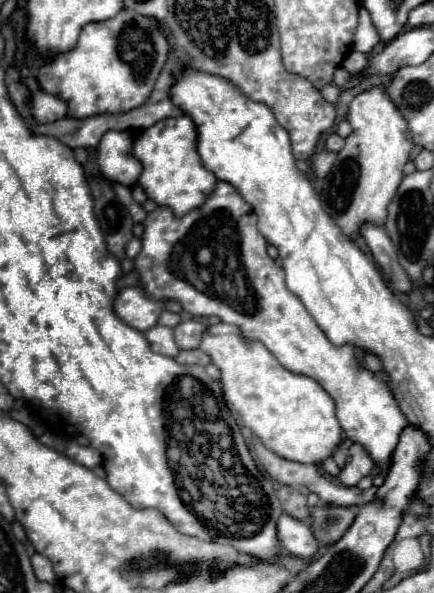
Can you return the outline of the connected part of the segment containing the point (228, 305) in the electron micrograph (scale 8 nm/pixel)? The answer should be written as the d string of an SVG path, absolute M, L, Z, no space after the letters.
M220 181L206 203L196 211L192 209L188 215L176 217L168 207L156 207L152 213L148 213L142 225L142 251L138 253L134 265L142 277L144 291L148 295L154 295L154 299L180 301L182 309L194 317L216 315L222 323L236 325L246 339L264 343L266 349L276 355L276 359L288 371L306 375L320 383L320 387L336 401L336 417L344 435L350 441L360 443L370 453L380 471L386 473L400 433L408 425L406 417L402 415L388 385L374 373L356 365L356 349L352 345L334 347L316 325L312 315L306 311L302 301L292 291L288 291L284 283L284 269L278 267L272 257L268 257L266 239L256 227L256 215L252 213L252 207L240 197L240 193L230 183Z

